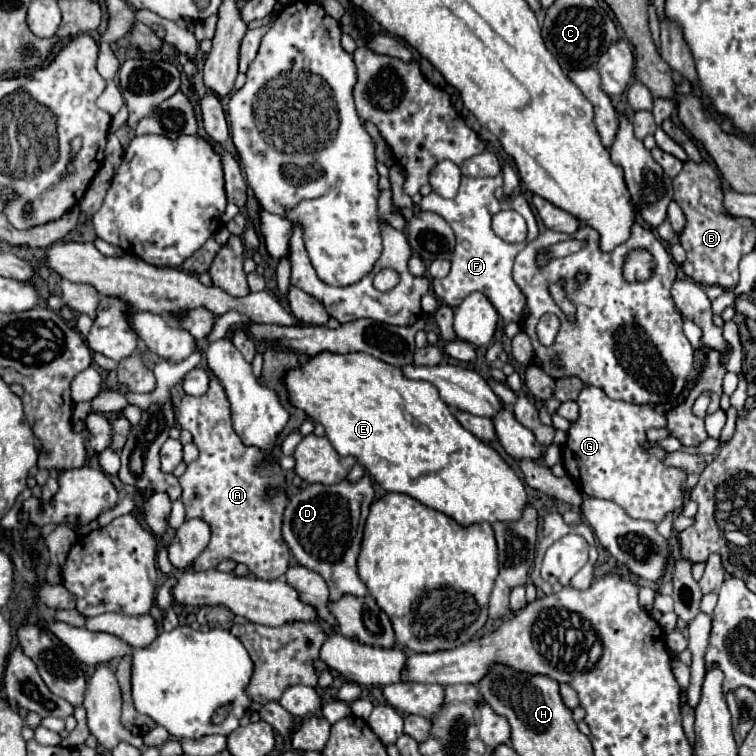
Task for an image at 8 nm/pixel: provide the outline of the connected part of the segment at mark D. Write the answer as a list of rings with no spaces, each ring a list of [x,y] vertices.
[[[365,474],[357,482],[343,480],[333,486],[309,484],[287,500],[283,516],[283,538],[297,562],[323,576],[329,586],[331,600],[343,594],[365,596],[367,586],[357,574],[357,554],[361,550],[361,530],[367,510],[375,498],[371,476]]]

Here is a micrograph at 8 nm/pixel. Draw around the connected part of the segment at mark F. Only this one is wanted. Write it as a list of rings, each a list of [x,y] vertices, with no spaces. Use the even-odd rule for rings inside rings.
[[[499,176],[497,178],[463,178],[461,188],[455,198],[441,198],[439,194],[431,192],[431,194],[423,196],[419,206],[421,206],[421,210],[431,210],[431,212],[437,212],[439,216],[443,216],[449,222],[449,226],[453,228],[455,238],[457,238],[453,258],[451,258],[451,272],[441,280],[437,280],[437,278],[431,280],[435,296],[441,298],[445,304],[449,304],[451,308],[457,308],[465,296],[469,296],[473,290],[479,290],[493,302],[493,306],[497,308],[499,316],[503,316],[505,322],[511,322],[511,320],[517,322],[519,314],[525,306],[525,300],[523,300],[523,292],[519,292],[519,286],[515,284],[515,280],[511,276],[511,270],[513,270],[515,256],[523,250],[525,244],[509,244],[509,242],[501,240],[491,230],[491,218],[493,218],[493,214],[497,214],[499,210],[505,210],[505,208],[519,212],[529,226],[529,240],[537,238],[537,220],[523,196],[515,196],[511,200],[511,204],[499,202],[493,194],[497,186],[499,186]]]

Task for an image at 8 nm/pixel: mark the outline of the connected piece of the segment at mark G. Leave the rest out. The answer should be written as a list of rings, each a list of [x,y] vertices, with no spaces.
[[[585,386],[577,398],[579,404],[579,418],[571,424],[567,442],[561,446],[563,450],[563,466],[569,472],[569,476],[575,480],[581,492],[605,498],[615,504],[619,504],[631,518],[635,520],[651,520],[659,522],[667,512],[677,513],[683,507],[686,493],[679,490],[679,486],[685,482],[687,474],[679,468],[667,468],[663,466],[665,450],[659,446],[653,446],[647,454],[643,454],[641,444],[645,440],[647,428],[663,428],[665,416],[649,404],[627,404],[623,400],[611,400],[601,388]]]

